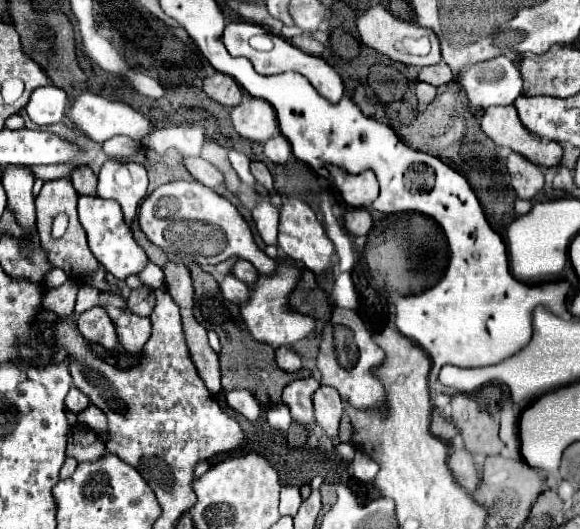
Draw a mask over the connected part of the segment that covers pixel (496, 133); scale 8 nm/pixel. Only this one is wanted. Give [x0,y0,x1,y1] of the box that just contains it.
[481,106,563,166]

